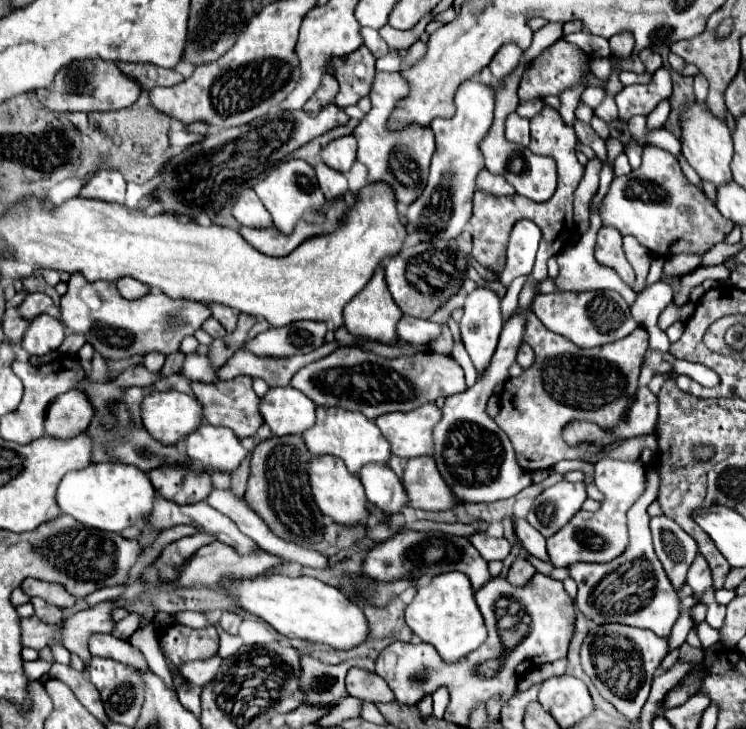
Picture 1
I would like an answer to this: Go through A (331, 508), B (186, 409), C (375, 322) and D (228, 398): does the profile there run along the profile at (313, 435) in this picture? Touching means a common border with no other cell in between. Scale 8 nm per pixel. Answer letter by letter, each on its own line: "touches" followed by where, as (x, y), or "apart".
A: touches (339, 458)
B: apart
C: apart
D: apart

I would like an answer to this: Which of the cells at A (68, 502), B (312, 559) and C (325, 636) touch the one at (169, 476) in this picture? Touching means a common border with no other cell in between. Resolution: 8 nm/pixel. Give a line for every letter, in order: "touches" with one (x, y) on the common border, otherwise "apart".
A: touches (152, 484)
B: touches (208, 494)
C: apart

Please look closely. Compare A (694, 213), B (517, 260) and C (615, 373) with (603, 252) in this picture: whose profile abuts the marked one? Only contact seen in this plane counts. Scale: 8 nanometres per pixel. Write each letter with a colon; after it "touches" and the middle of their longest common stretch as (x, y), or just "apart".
A: touches (614, 227)
B: apart
C: apart

